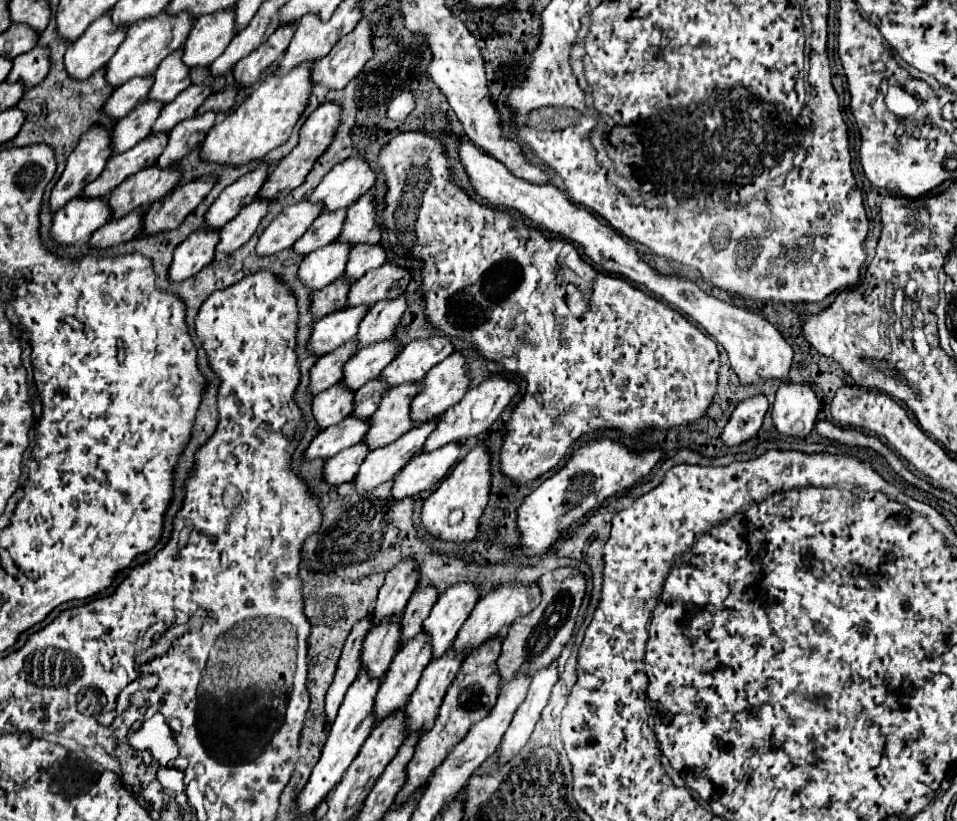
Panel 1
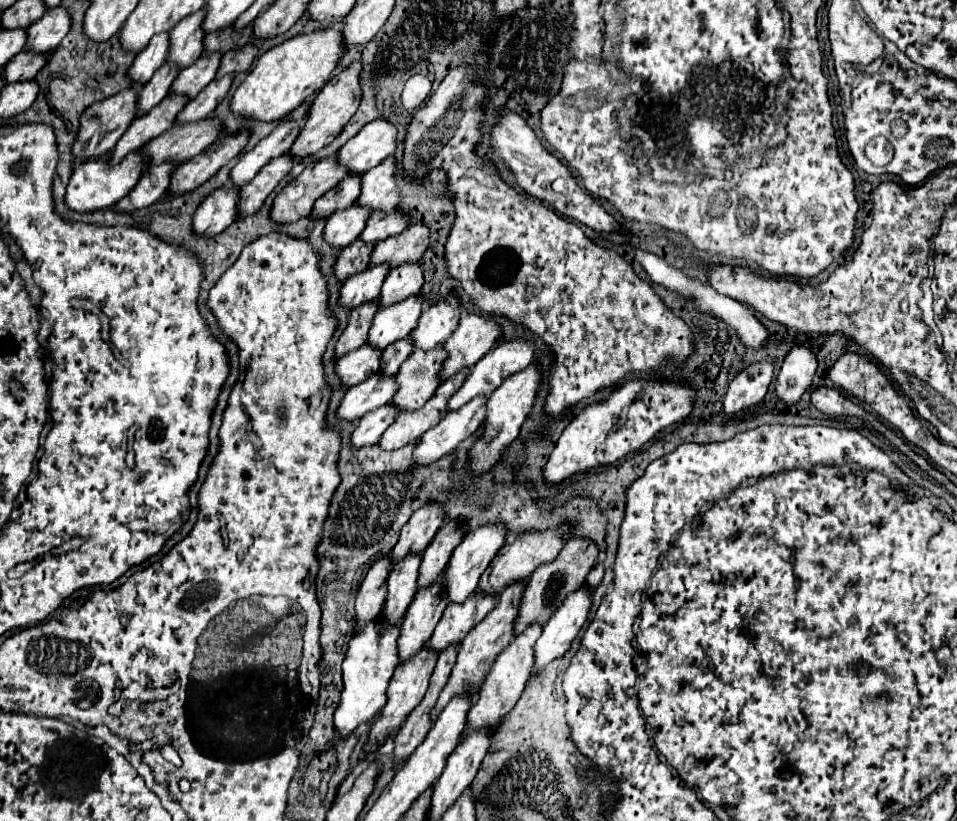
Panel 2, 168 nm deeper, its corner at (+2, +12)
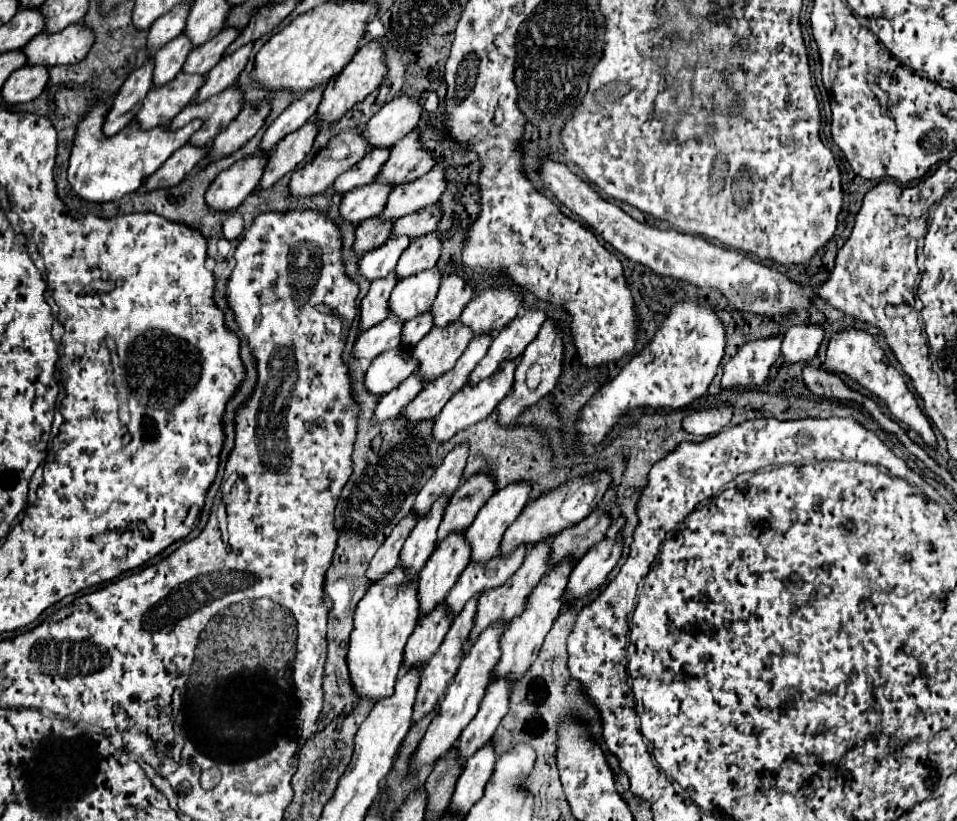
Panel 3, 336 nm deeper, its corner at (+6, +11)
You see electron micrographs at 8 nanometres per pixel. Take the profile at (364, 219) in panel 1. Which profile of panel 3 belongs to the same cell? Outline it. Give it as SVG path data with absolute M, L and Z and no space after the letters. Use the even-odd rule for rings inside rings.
M414 129L406 137L402 137L402 141L394 143L390 151L390 159L382 167L376 181L402 185L406 181L418 179L422 173L428 173L436 165L434 153L424 149L418 135L420 131Z

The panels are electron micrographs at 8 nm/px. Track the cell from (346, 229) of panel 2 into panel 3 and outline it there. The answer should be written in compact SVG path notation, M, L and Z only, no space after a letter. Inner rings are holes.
M370 181L370 185L362 185L344 195L340 213L344 219L350 219L352 223L360 223L368 217L376 217L382 213L390 191L392 191L392 185Z

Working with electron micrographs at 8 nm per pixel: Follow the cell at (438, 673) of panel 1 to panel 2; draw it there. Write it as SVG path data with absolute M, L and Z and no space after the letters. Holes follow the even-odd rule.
M472 592L464 604L448 604L426 648L438 656L448 646L460 644L466 634L496 606L496 600L498 596L482 596L480 592Z

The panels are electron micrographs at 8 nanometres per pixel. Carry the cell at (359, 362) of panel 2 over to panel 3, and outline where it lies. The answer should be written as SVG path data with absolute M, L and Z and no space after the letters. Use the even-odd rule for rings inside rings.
M388 315L382 323L360 333L354 345L354 355L358 359L374 359L378 353L394 349L400 345L404 323L398 317Z

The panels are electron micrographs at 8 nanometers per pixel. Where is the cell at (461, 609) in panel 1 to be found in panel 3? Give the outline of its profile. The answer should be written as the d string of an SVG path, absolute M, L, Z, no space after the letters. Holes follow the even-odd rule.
M518 481L518 483L510 483L504 489L496 491L488 503L480 509L480 513L476 515L474 523L466 529L466 539L472 545L472 559L474 561L488 561L494 557L494 553L498 551L498 541L502 541L504 531L512 525L512 521L520 515L520 511L524 509L524 505L528 503L528 497L532 493L532 483L530 481Z

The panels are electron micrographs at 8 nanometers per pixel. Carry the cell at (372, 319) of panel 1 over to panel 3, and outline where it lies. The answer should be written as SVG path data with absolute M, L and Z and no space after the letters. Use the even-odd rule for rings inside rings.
M438 231L426 233L410 243L410 247L402 253L398 265L396 265L396 275L398 279L410 277L418 271L432 269L438 261L438 253L442 251L442 241L438 241Z

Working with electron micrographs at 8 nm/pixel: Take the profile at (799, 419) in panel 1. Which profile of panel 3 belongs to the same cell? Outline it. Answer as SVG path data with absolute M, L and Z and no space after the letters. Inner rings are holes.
M792 325L782 341L782 355L786 361L810 361L824 337L824 327L822 325Z

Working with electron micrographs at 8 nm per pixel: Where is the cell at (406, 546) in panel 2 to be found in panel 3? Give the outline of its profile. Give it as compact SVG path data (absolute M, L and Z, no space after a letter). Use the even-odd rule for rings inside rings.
M456 445L442 461L438 471L428 479L428 483L422 487L422 491L416 497L414 511L424 515L430 511L432 503L442 495L452 495L460 487L460 477L466 465L468 457L468 445Z

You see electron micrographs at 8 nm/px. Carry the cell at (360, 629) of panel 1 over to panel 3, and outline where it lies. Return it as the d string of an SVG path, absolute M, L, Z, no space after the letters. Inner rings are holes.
M410 511L402 521L398 521L398 525L394 527L394 531L390 533L390 537L382 543L382 547L376 551L374 559L370 561L370 569L368 569L368 577L370 581L378 581L380 577L384 577L388 571L392 571L398 565L398 557L402 551L402 545L408 537L408 533L416 527L420 517L414 517L414 511Z

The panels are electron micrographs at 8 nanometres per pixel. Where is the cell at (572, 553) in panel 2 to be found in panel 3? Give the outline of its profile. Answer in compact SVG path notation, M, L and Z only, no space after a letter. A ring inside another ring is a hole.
M594 509L586 521L580 521L574 525L574 529L564 529L554 537L552 541L552 559L550 565L560 561L566 555L572 555L574 559L580 559L582 553L586 553L594 543L602 541L610 527L610 515L602 509Z

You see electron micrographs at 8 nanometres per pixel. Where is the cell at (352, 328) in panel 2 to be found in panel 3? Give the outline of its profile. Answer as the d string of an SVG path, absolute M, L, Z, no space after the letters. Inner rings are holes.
M392 271L388 277L378 279L370 285L368 295L362 299L360 305L360 329L366 331L372 325L384 321L388 317L388 299L390 299L390 291L394 289L398 277Z

